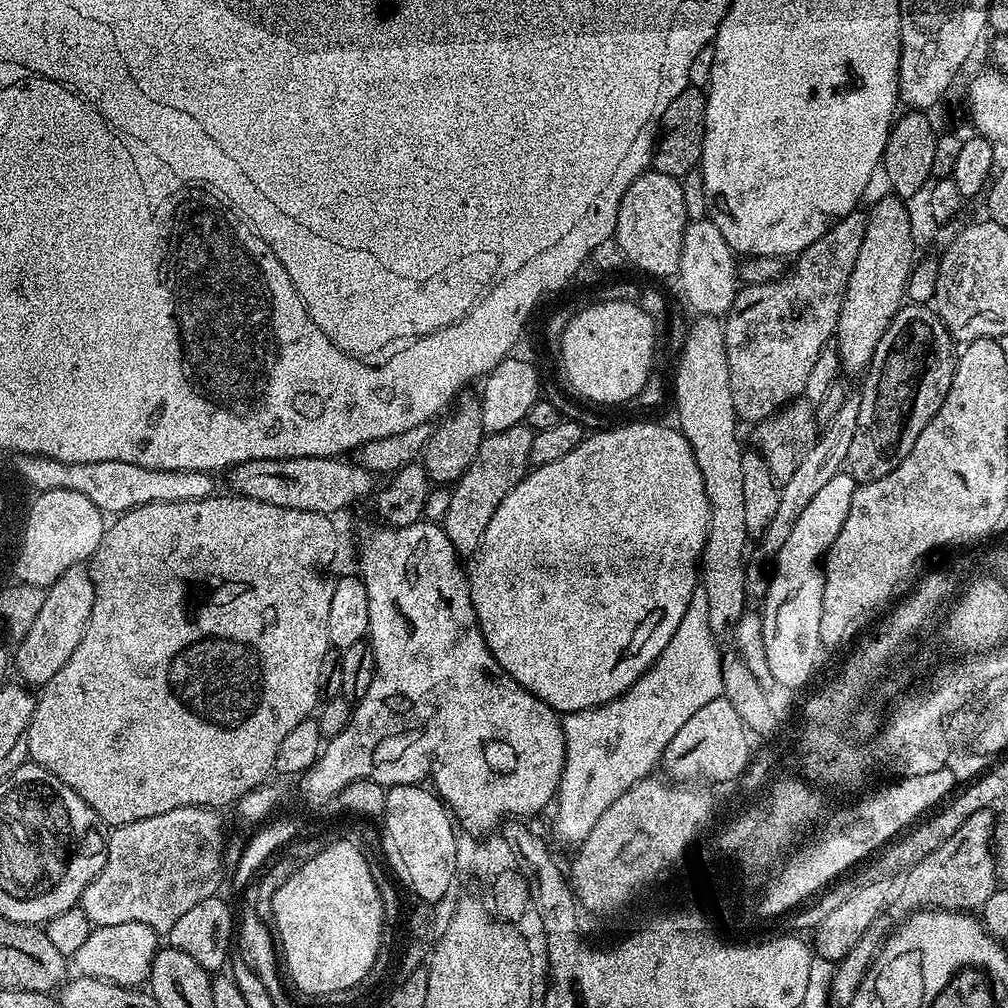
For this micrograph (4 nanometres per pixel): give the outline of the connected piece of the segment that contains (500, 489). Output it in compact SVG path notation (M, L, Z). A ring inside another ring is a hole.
M527 423L515 424L510 426L510 430L485 435L482 446L478 446L478 454L474 458L474 462L470 462L466 474L462 474L462 478L457 480L451 489L450 510L446 510L442 527L446 538L450 538L450 542L461 557L471 557L472 553L478 550L478 546L482 542L482 534L486 534L486 526L490 526L490 518L494 518L494 510L498 510L502 498L506 498L506 494L510 494L510 490L514 490L516 483L528 475L530 471L528 459L533 435L534 433Z

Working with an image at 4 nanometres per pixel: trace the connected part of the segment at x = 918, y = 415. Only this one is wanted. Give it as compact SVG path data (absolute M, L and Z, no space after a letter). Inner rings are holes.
M908 302L896 311L896 317L890 322L886 334L882 334L874 350L874 358L863 377L864 389L859 389L858 392L860 405L857 425L846 463L846 470L854 477L857 485L878 482L878 478L886 478L886 474L890 474L890 470L897 468L902 458L906 458L906 454L914 450L918 434L926 430L930 418L934 418L938 406L942 406L946 390L950 390L957 355L958 348L952 335L931 307Z

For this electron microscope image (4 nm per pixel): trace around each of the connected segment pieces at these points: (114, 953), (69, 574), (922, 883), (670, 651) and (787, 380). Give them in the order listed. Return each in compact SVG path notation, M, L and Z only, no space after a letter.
M122 922L122 926L93 927L90 938L82 942L82 947L70 957L70 960L75 971L81 976L109 980L111 984L136 990L149 983L152 963L158 951L156 940L157 932L150 926L142 926L142 922Z
M77 566L66 570L64 579L52 589L48 603L43 604L38 618L34 618L34 626L14 648L14 672L25 685L43 686L66 666L70 654L82 642L82 634L86 634L86 622L90 622L90 610L94 610L94 584L92 573L87 567Z
M985 810L970 814L970 818L966 818L966 822L962 822L962 826L958 826L958 830L954 830L954 834L950 834L950 838L942 842L942 846L938 846L938 850L926 854L922 862L918 862L903 873L902 880L904 880L904 885L901 886L897 896L895 893L894 904L896 900L896 908L904 912L903 914L911 914L917 910L947 910L972 914L983 909L986 898L990 898L990 894L998 887L993 813Z
M698 590L690 598L690 606L678 622L678 630L674 630L674 638L662 650L659 658L645 670L638 682L630 686L616 700L609 704L600 704L597 708L587 708L581 712L570 712L563 717L564 745L566 746L566 758L564 759L564 773L560 779L558 789L558 803L555 805L556 817L552 820L552 832L564 844L578 846L594 830L594 822L630 786L634 786L639 780L645 779L652 767L661 763L664 751L669 742L686 726L690 714L702 710L706 702L714 702L724 695L723 666L721 664L722 649L716 645L717 637L711 630L707 616L707 598L702 590Z
M860 210L854 211L848 216L843 216L829 232L822 234L822 238L818 238L818 242L814 242L805 252L801 252L799 256L795 257L794 264L796 264L796 272L791 273L789 271L776 280L762 282L761 285L744 284L737 291L730 310L723 317L722 325L725 336L726 358L729 362L730 390L733 391L733 406L737 417L741 421L752 420L752 422L759 422L765 420L768 416L774 415L797 397L803 397L804 387L806 386L806 381L808 381L810 369L814 367L814 361L818 359L818 354L822 354L824 348L829 347L830 341L836 335L836 327L838 326L838 318L840 317L842 302L846 294L846 286L850 282L850 274L854 270L854 262L858 262L858 250L862 250L862 238L866 236L867 221L867 215Z

